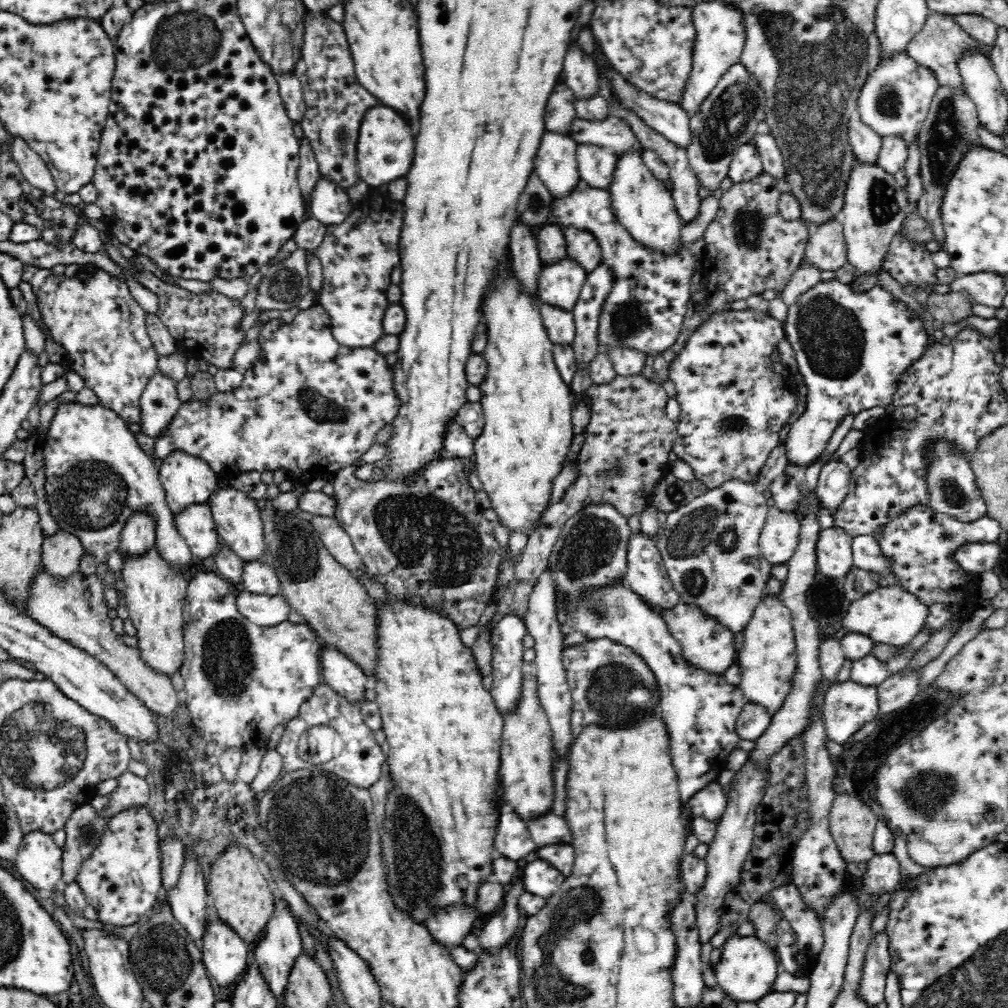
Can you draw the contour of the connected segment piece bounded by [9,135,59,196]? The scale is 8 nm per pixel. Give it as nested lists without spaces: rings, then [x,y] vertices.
[[[13,135],[9,136],[9,146],[12,159],[20,167],[23,177],[34,188],[39,188],[48,196],[59,195],[46,161],[37,151],[32,150],[22,137]]]

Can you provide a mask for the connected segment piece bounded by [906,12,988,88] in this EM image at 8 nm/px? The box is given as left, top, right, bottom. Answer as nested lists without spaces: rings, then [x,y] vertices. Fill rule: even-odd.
[[[931,12],[924,20],[925,24],[910,38],[910,42],[906,42],[906,51],[918,64],[933,70],[938,79],[939,84],[949,84],[953,88],[963,88],[962,77],[958,73],[958,65],[956,62],[960,58],[960,54],[970,48],[970,46],[977,46],[977,48],[988,48],[984,43],[980,43],[973,39],[962,27],[959,22],[955,21],[952,15]]]

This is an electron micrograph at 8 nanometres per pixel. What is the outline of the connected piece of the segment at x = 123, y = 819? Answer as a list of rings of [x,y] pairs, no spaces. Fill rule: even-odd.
[[[147,806],[120,811],[108,818],[106,830],[102,830],[99,835],[98,846],[94,846],[90,856],[80,864],[74,878],[82,889],[86,902],[96,910],[98,921],[112,926],[124,926],[140,922],[151,914],[163,883],[160,844],[158,824],[150,815]]]

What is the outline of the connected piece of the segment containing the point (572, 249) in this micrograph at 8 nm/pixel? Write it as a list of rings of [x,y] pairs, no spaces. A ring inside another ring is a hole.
[[[563,227],[569,260],[578,264],[587,274],[592,274],[601,264],[600,246],[597,239],[584,230]]]

